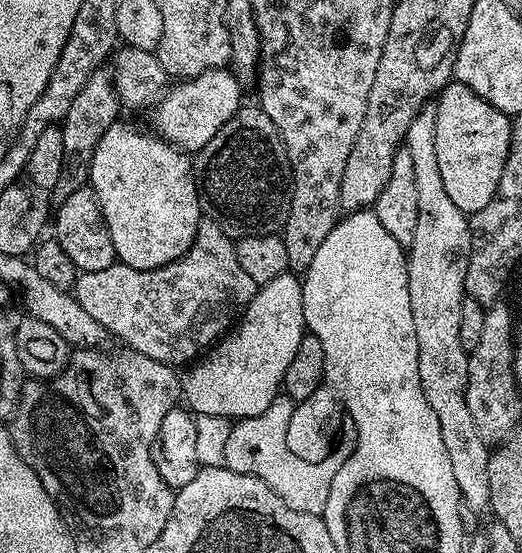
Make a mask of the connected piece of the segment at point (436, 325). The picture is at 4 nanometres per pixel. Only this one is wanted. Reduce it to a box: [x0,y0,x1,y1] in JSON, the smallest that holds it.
[402,102,490,516]

